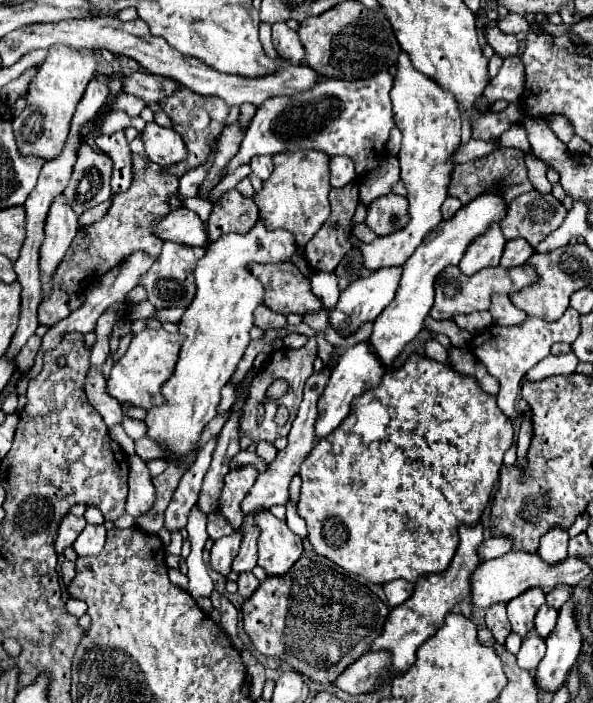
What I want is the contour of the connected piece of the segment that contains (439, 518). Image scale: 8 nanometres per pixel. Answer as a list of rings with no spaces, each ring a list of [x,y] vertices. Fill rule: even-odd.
[[[410,355],[402,367],[388,369],[384,373],[382,383],[372,393],[378,401],[382,401],[390,409],[392,419],[388,423],[388,437],[384,441],[380,441],[378,445],[364,445],[360,437],[350,435],[348,429],[338,429],[336,435],[330,433],[328,437],[320,439],[316,443],[316,447],[312,449],[312,453],[306,457],[304,465],[300,467],[302,489],[300,489],[298,513],[306,521],[308,541],[312,543],[312,547],[318,555],[328,557],[330,561],[334,561],[336,565],[340,565],[348,573],[362,575],[372,583],[382,585],[382,583],[392,581],[392,579],[406,579],[406,581],[414,583],[418,577],[424,577],[424,575],[430,575],[430,573],[442,573],[450,565],[450,561],[454,557],[454,551],[458,547],[458,527],[460,525],[474,527],[480,521],[480,515],[488,505],[494,483],[498,481],[498,473],[500,473],[500,467],[502,467],[502,457],[514,441],[514,429],[512,429],[512,421],[498,409],[496,397],[482,391],[474,377],[462,375],[462,373],[450,369],[448,365],[442,365],[442,363],[432,361],[428,357]]]

